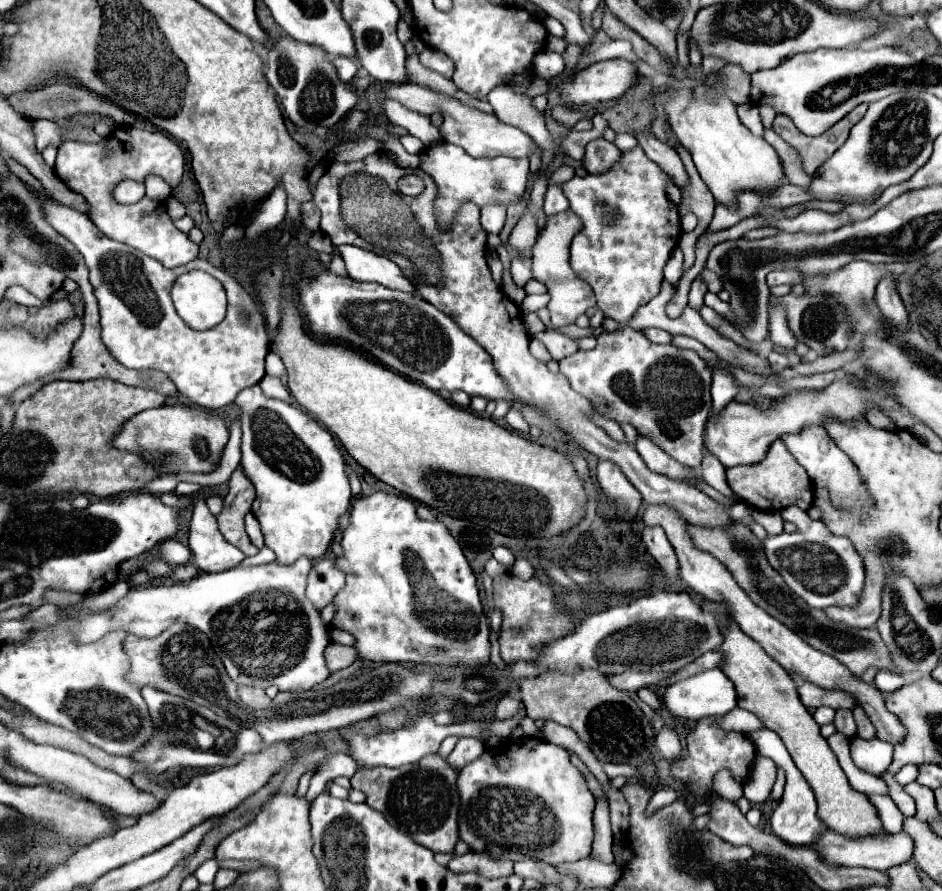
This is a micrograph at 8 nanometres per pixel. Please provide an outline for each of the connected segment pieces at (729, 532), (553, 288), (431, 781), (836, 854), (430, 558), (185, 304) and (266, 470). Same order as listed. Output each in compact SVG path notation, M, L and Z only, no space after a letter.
M734 522L732 526L726 526L726 528L688 526L688 530L692 534L694 544L700 550L710 552L712 556L716 556L732 572L734 580L752 598L752 602L756 606L760 606L770 616L774 616L776 620L786 624L802 640L806 640L812 648L834 656L836 660L840 660L856 676L862 676L872 666L878 668L878 670L888 670L888 672L900 674L900 670L894 666L894 662L890 658L890 652L888 652L884 640L880 638L880 632L878 632L876 626L872 626L872 628L852 628L844 622L834 622L832 618L826 616L824 610L810 608L804 600L800 600L800 596L796 596L784 584L782 576L764 560L762 542L742 522Z
M572 210L560 212L556 216L548 216L546 218L546 226L540 228L538 238L534 242L534 246L530 248L532 254L532 272L534 278L542 284L546 284L548 294L550 294L550 302L548 302L548 310L550 310L550 322L554 328L562 328L568 324L574 324L574 320L578 316L582 316L588 308L596 306L596 298L592 292L592 286L588 282L584 282L570 266L568 260L568 244L572 242L572 236L576 236L582 228L582 222L578 220L578 216Z
M428 754L416 764L402 768L360 768L352 776L352 788L366 794L366 804L384 814L384 818L408 834L414 842L432 852L454 852L458 836L458 804L456 790L458 770L440 754Z
M828 830L828 832L824 832L824 836L820 836L820 840L816 840L814 846L828 864L862 866L862 868L874 868L874 870L888 870L892 866L904 864L914 854L914 840L906 832L898 832L898 834L878 832L872 836L864 836L864 838L850 838L850 836L838 834L834 830Z
M374 492L356 500L342 548L344 556L336 564L346 572L346 586L334 598L338 612L332 626L356 636L356 650L362 660L466 668L490 666L490 628L482 612L476 578L460 544L442 522L420 520L414 502L406 496Z
M191 271L176 278L170 296L178 316L194 330L208 330L226 316L226 292L205 272Z
M260 386L248 388L238 396L236 404L242 408L242 460L240 468L246 478L256 488L256 498L252 504L252 512L262 526L262 534L266 538L266 546L274 550L278 564L292 564L300 556L310 560L318 560L326 554L334 532L338 528L338 518L350 508L350 482L346 474L346 462L342 464L342 454L330 436L312 416L304 410L286 404L282 400L266 398L260 392Z

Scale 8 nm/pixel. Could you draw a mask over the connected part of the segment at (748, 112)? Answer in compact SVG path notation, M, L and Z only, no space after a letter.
M748 102L744 106L738 106L738 116L740 116L740 122L754 134L754 136L762 136L762 122L760 122L760 114L758 114L758 106Z

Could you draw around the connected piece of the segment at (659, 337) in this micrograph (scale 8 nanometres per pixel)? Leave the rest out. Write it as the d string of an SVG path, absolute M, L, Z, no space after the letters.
M644 328L642 334L644 334L650 342L654 342L654 344L668 344L670 338L672 338L668 332L664 332L664 330L660 330L660 328Z

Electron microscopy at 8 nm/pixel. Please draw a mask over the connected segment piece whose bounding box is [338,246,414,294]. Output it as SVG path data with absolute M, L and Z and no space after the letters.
M338 246L338 250L342 254L342 260L346 264L346 272L350 278L360 282L378 282L386 288L414 294L410 280L390 258L358 246Z

